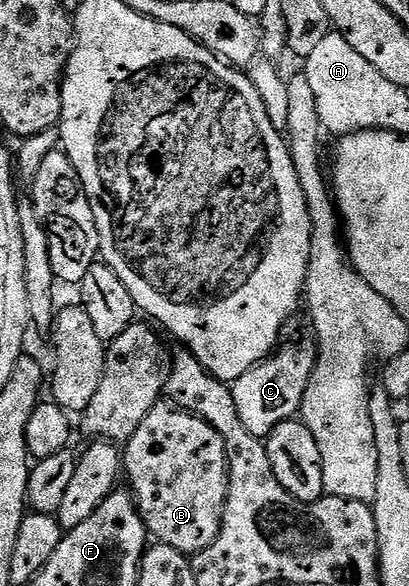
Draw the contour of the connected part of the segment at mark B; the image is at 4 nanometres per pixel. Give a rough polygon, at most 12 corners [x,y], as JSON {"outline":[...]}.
{"outline":[[158,402],[122,471],[153,540],[194,557],[228,500],[214,425]]}

